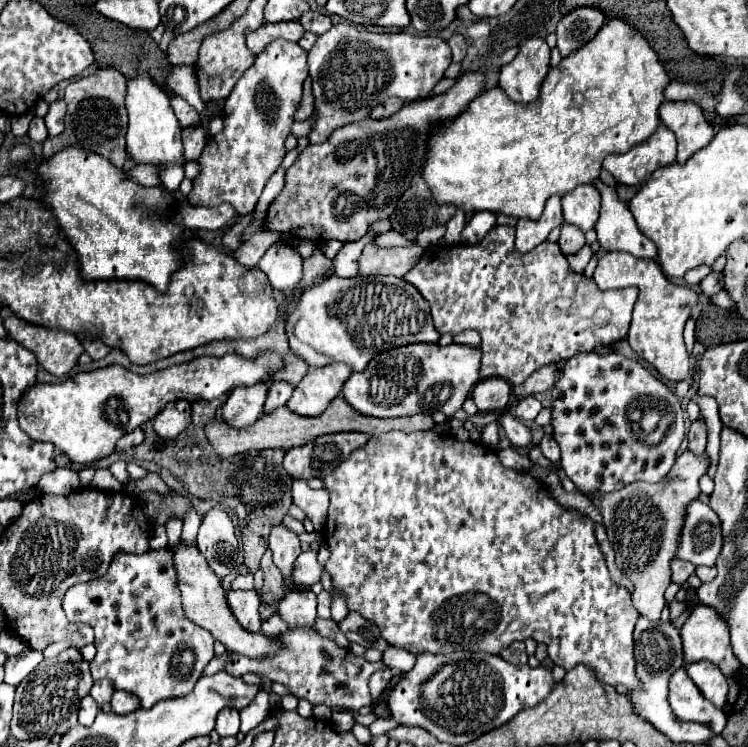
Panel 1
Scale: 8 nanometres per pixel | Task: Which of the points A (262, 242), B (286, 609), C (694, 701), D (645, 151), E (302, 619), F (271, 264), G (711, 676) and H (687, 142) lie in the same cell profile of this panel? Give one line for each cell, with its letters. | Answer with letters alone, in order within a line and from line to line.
A
B E
C
D
F
G
H

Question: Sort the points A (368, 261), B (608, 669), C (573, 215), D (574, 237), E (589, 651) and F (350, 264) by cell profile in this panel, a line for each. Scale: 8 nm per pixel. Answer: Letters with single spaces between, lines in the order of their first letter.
A
B E
C
D
F

